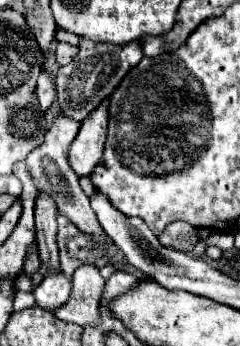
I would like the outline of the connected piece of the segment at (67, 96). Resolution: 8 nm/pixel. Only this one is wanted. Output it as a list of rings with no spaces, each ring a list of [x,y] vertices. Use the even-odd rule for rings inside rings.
[[[79,38],[79,56],[67,64],[61,66],[55,76],[57,86],[57,100],[61,110],[75,120],[85,120],[91,110],[95,110],[123,80],[123,76],[139,64],[143,58],[143,50],[139,40],[133,40],[131,44],[107,44],[107,42],[93,42],[87,38]]]

